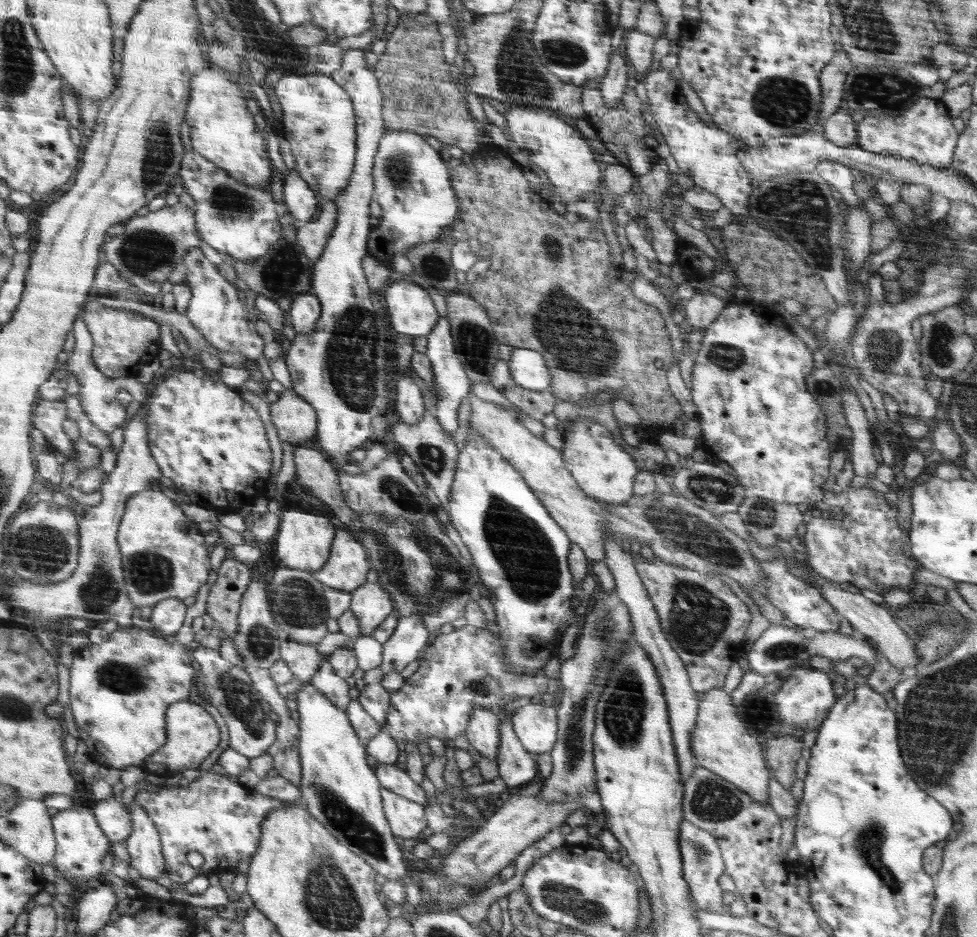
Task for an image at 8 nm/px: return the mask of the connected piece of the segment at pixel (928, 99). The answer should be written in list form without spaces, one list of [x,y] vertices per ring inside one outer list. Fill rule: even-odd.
[[[925,94],[910,107],[902,116],[868,116],[856,126],[856,144],[874,154],[884,154],[900,156],[906,160],[914,160],[918,164],[929,164],[936,168],[948,167],[953,159],[956,146],[958,146],[959,134],[955,130],[956,116],[952,116],[951,109],[940,99],[934,99],[932,95]]]

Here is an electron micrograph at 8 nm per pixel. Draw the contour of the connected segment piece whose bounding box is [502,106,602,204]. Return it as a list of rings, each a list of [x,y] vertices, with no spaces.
[[[514,106],[514,108],[506,108],[506,112],[503,111],[503,116],[506,118],[506,123],[510,132],[512,132],[512,138],[514,142],[520,144],[522,150],[528,150],[530,152],[530,160],[532,164],[538,164],[536,170],[544,170],[546,176],[542,178],[548,178],[551,184],[554,184],[559,190],[560,195],[564,203],[576,202],[578,200],[584,200],[591,192],[598,190],[598,184],[600,184],[600,166],[596,164],[594,160],[594,154],[588,146],[588,142],[580,136],[578,130],[574,130],[574,126],[568,126],[562,118],[558,118],[556,114],[552,114],[550,110],[530,110],[528,106]]]

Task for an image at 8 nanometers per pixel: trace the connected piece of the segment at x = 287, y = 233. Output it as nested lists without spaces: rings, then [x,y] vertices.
[[[286,211],[281,215],[282,238],[272,246],[270,252],[262,258],[235,262],[235,269],[243,288],[252,290],[257,296],[266,296],[266,298],[271,298],[275,301],[286,298],[286,296],[294,298],[300,295],[300,292],[308,292],[314,266],[311,260],[304,254],[303,246],[298,242],[297,230],[300,227],[298,220]]]

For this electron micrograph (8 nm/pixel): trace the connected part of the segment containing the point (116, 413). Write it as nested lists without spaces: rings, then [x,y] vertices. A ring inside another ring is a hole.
[[[83,316],[78,317],[74,328],[74,334],[77,340],[77,347],[73,355],[69,357],[63,369],[68,369],[72,372],[79,381],[81,385],[79,395],[82,397],[82,406],[86,414],[92,419],[92,422],[95,422],[95,425],[105,430],[107,434],[112,434],[114,430],[118,430],[120,427],[124,428],[131,419],[126,407],[118,400],[117,396],[119,392],[123,388],[126,388],[126,386],[138,384],[138,382],[142,380],[139,380],[138,377],[114,380],[114,378],[109,377],[99,369],[93,357],[93,350],[96,346],[95,338],[93,337],[88,323],[83,319]]]

